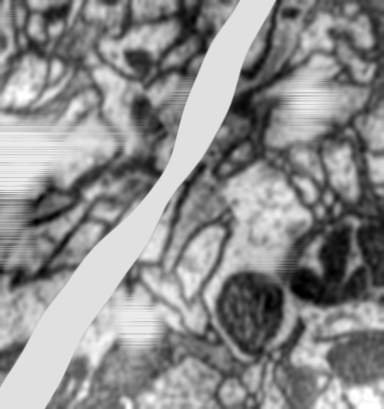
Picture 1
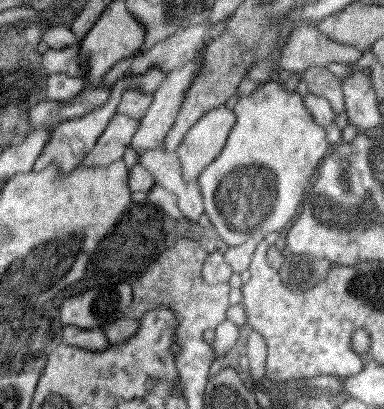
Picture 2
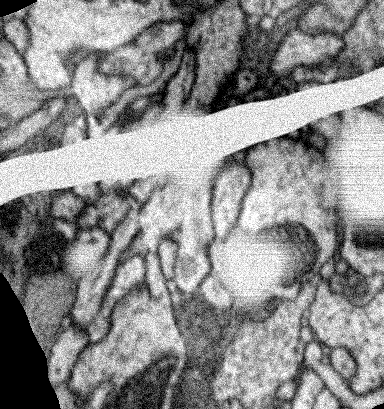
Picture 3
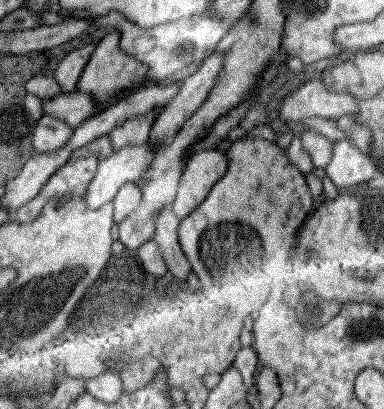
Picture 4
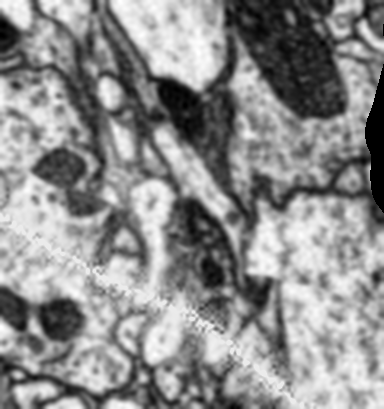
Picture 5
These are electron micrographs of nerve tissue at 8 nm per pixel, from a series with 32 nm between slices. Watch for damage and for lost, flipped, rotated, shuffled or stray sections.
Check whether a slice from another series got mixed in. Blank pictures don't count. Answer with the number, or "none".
5

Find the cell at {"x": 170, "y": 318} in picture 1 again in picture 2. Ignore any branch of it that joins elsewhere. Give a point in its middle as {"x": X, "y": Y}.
{"x": 160, "y": 196}

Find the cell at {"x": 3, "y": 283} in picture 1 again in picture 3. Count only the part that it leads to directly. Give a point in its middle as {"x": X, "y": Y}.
{"x": 142, "y": 356}

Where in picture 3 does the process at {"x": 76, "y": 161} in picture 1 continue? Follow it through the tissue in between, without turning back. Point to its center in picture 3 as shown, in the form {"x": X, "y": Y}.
{"x": 94, "y": 92}

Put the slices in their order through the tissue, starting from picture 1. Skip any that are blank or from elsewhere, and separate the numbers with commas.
1, 2, 4, 3

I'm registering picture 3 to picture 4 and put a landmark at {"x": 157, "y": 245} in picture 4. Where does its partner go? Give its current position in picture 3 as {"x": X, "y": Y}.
{"x": 213, "y": 274}

